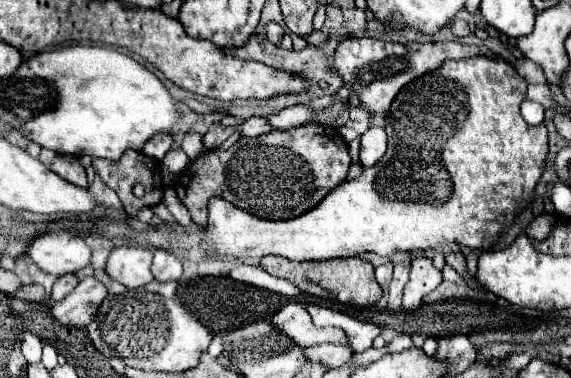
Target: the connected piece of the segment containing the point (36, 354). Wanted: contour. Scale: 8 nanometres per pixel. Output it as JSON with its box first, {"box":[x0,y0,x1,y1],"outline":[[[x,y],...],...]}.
{"box":[22,332,42,362],"outline":[[[26,332],[22,336],[22,354],[28,362],[40,362],[42,360],[42,342],[38,336]]]}

